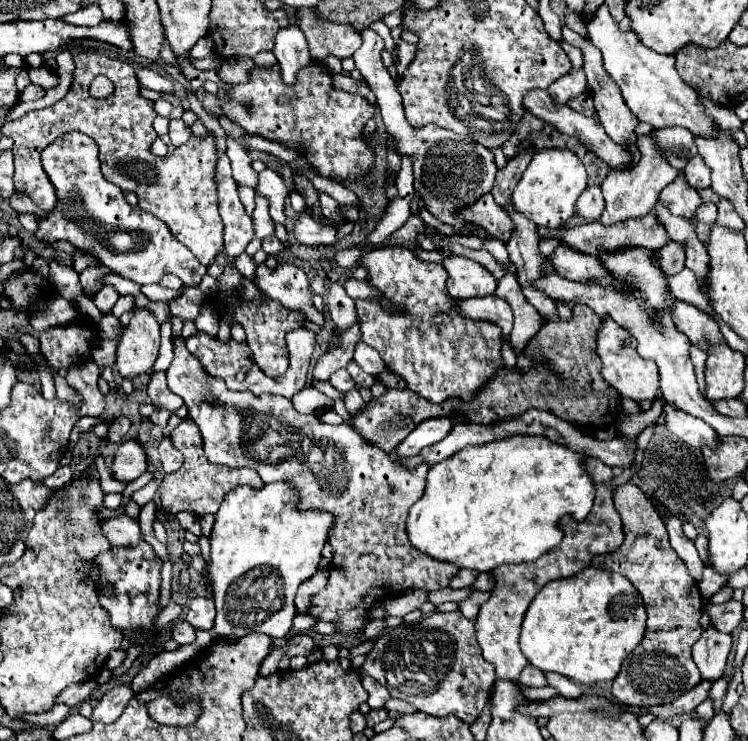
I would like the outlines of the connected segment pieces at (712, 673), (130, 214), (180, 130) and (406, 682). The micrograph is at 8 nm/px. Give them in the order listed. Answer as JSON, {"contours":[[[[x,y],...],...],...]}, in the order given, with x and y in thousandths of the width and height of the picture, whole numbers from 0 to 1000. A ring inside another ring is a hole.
{"contours":[[[[952,846],[944,849],[939,860],[925,870],[925,887],[939,911],[939,919],[960,919],[968,911],[976,870],[979,860],[965,857]]],[[[88,179],[56,204],[56,220],[67,247],[75,255],[78,274],[67,287],[61,287],[59,296],[53,296],[48,312],[51,325],[94,325],[102,336],[123,344],[150,368],[158,368],[184,385],[211,382],[222,368],[241,374],[249,387],[265,385],[270,379],[275,360],[259,350],[254,336],[243,333],[230,320],[225,304],[184,279],[174,279],[163,255],[136,236],[131,196],[126,188],[110,179]],[[152,312],[174,314],[179,320],[179,333],[168,339],[147,333],[142,323],[147,323]]],[[[233,161],[233,163],[227,163],[225,182],[227,182],[227,193],[233,198],[241,198],[241,196],[246,196],[254,188],[257,177],[254,177],[254,171],[243,161]]],[[[604,825],[604,827],[580,827],[559,841],[548,841],[548,843],[537,841],[535,846],[516,849],[500,865],[497,879],[489,884],[489,892],[479,906],[497,911],[508,924],[513,924],[521,933],[521,941],[548,949],[561,962],[583,965],[583,968],[610,965],[615,973],[631,978],[642,968],[652,946],[655,927],[663,919],[660,900],[644,889],[644,881],[636,865],[634,841],[636,841],[634,835],[623,835],[615,825]]]]}

